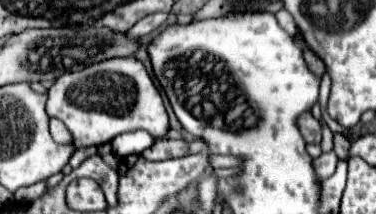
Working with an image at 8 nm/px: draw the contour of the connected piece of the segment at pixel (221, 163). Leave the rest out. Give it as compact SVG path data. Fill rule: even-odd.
M211 156L211 166L213 166L213 168L239 166L239 158L235 158L235 156Z

